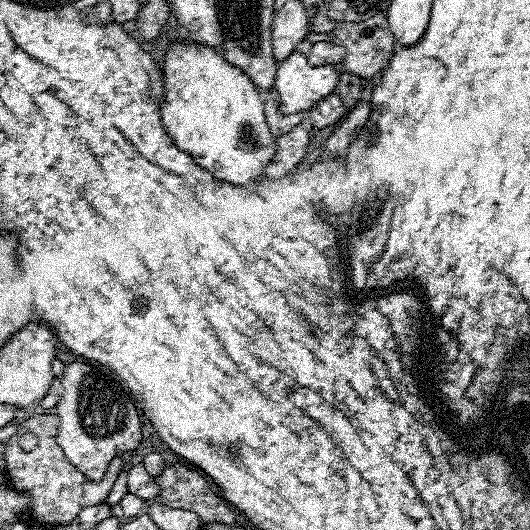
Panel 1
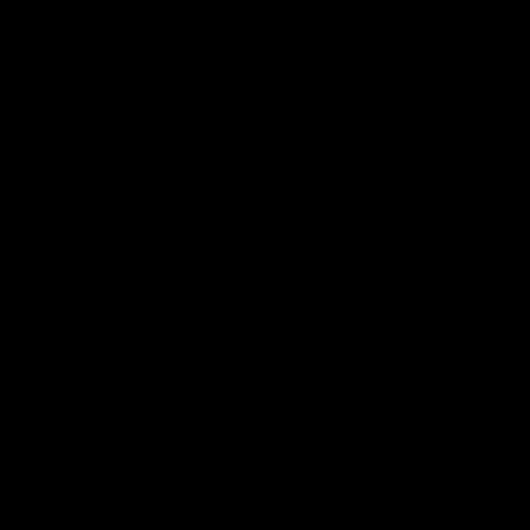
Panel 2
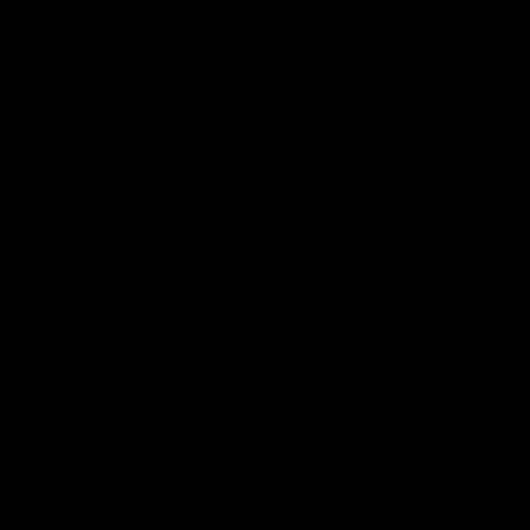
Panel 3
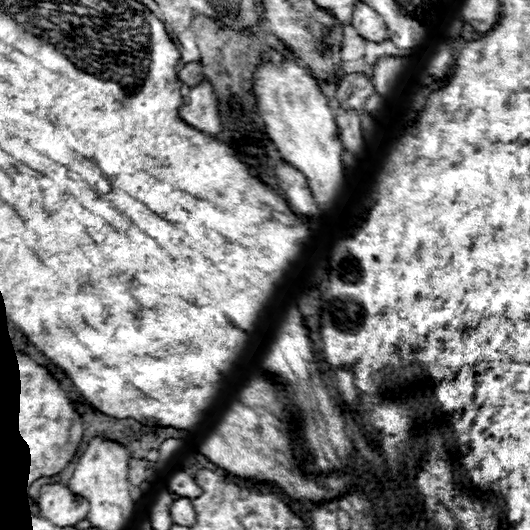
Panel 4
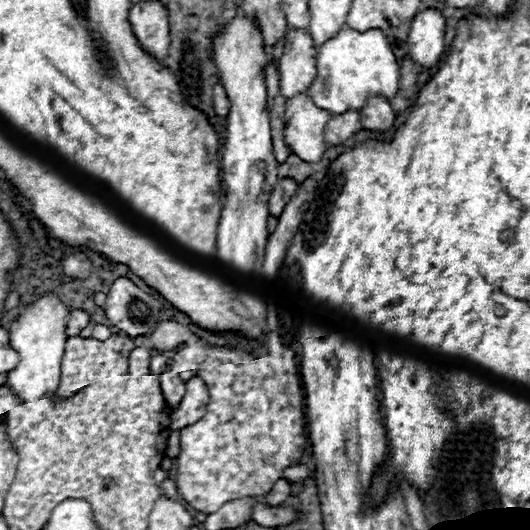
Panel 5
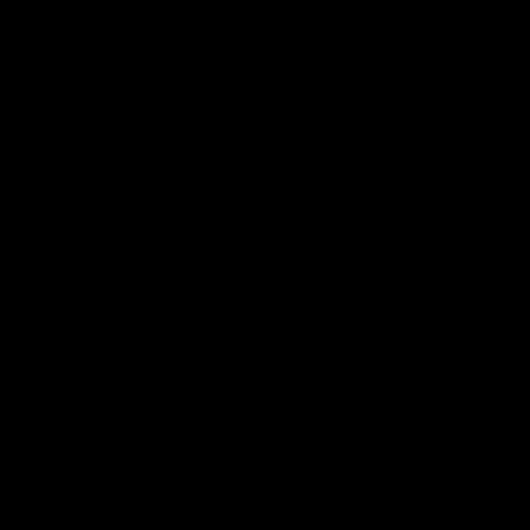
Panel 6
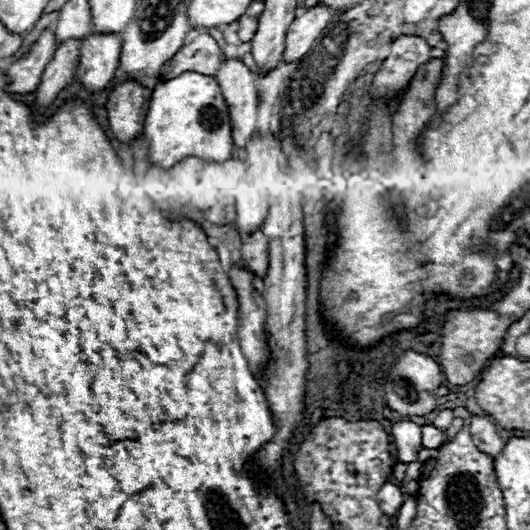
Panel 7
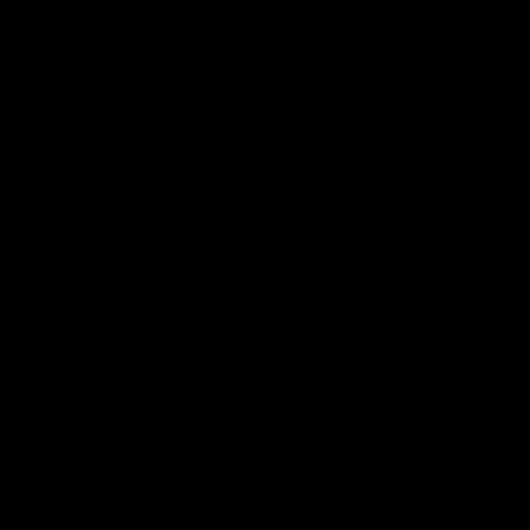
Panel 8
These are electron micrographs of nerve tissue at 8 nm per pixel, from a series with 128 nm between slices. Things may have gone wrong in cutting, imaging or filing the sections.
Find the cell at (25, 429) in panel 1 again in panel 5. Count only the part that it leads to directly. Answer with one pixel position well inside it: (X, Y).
(119, 426)

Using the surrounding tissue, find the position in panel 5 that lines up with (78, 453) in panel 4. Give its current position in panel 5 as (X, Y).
(25, 288)

